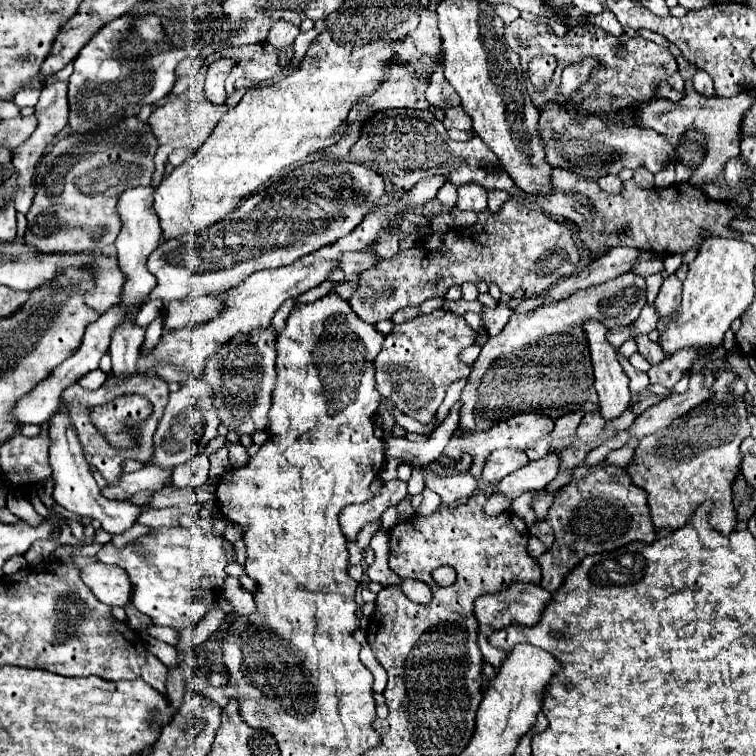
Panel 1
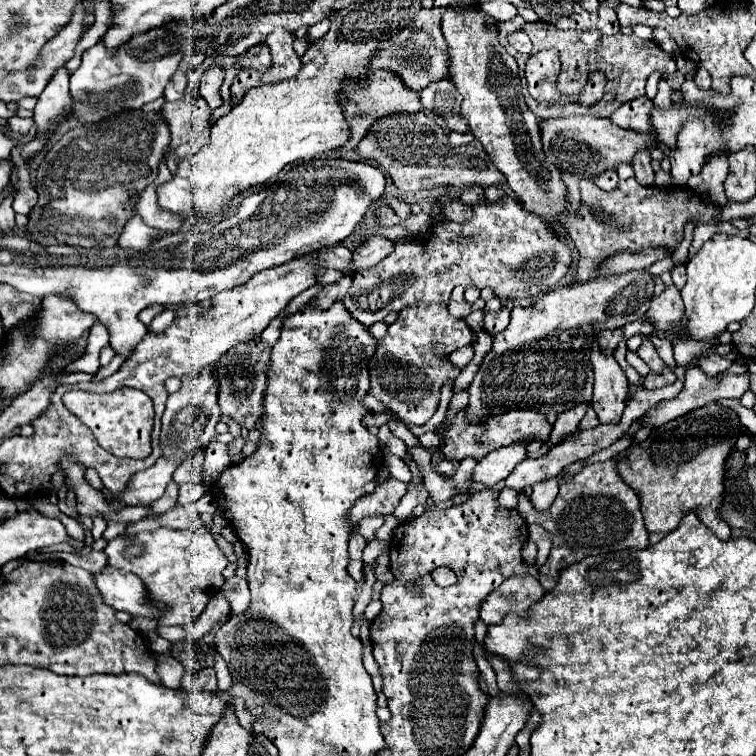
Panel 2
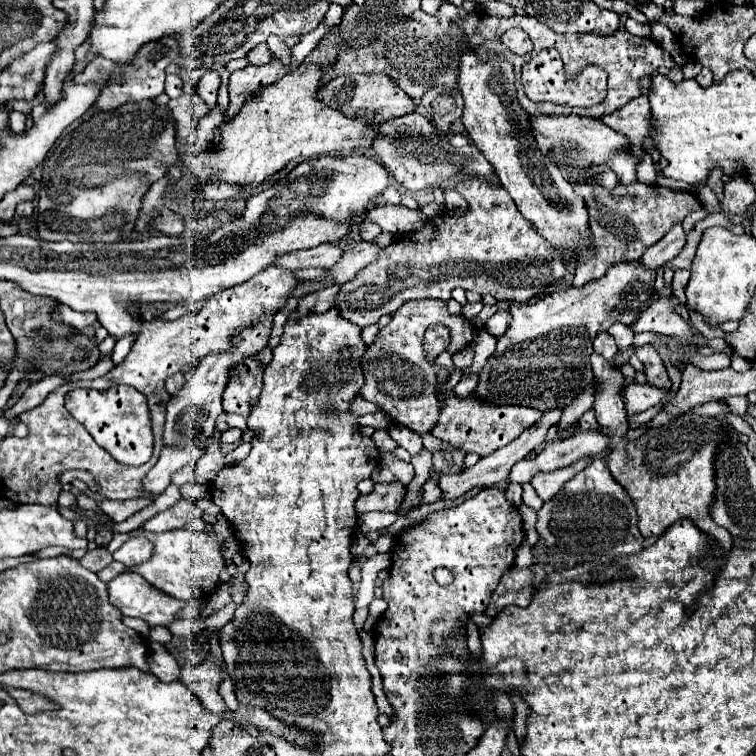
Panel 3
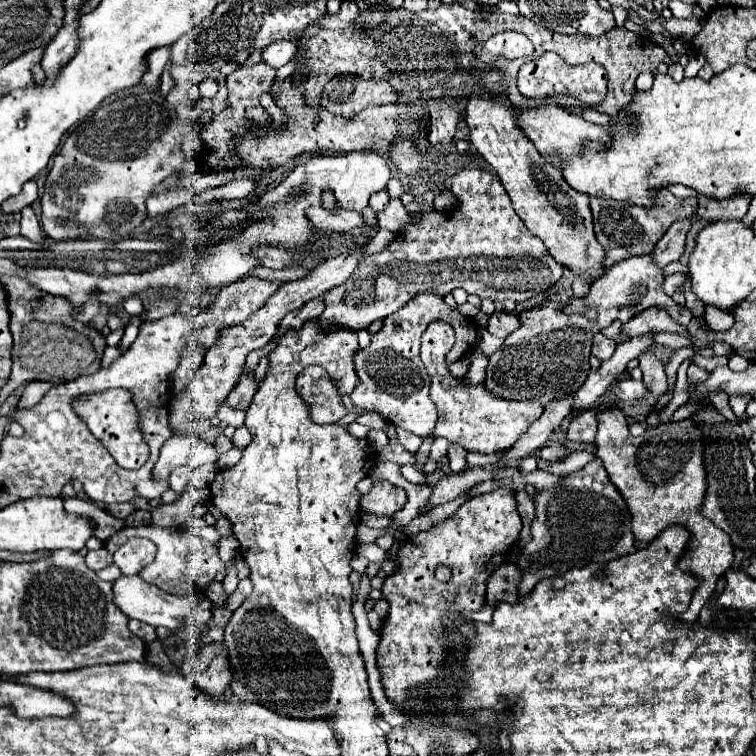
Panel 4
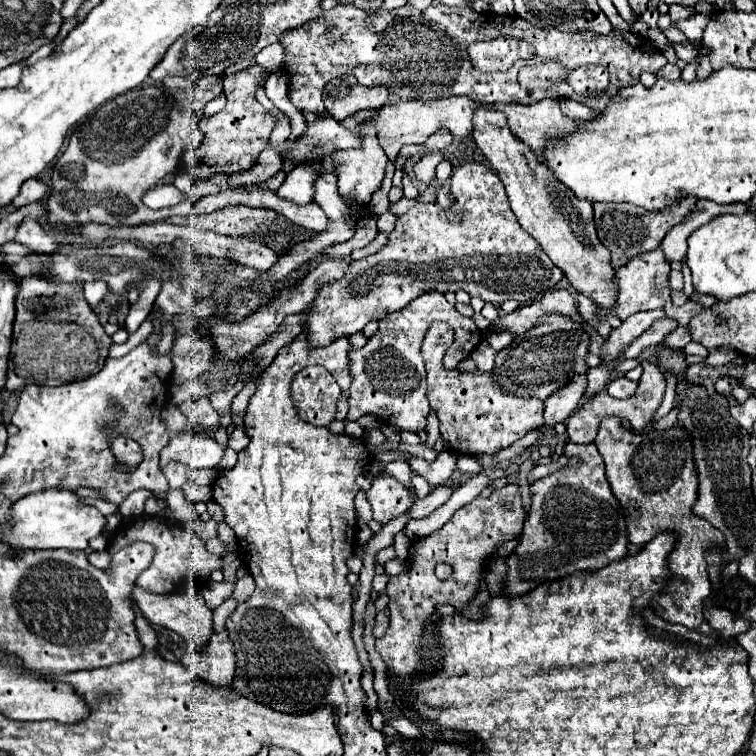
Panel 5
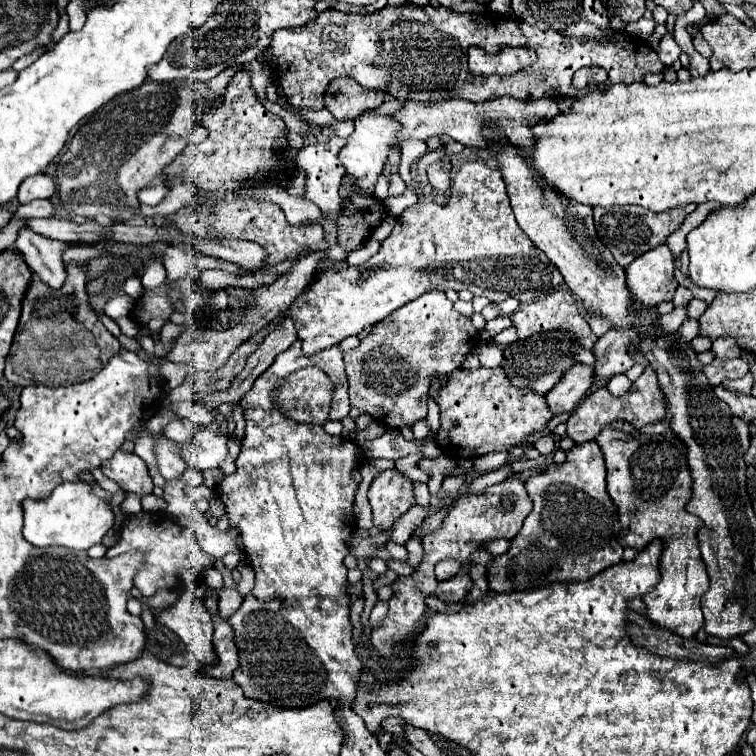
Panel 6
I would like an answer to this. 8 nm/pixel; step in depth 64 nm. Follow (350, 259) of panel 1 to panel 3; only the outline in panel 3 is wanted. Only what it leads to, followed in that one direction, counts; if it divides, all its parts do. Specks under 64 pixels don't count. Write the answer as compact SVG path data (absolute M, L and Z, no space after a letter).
M320 244L316 248L278 256L276 266L292 268L292 270L298 270L298 268L330 268L340 260L340 256L342 256L342 250L338 246Z

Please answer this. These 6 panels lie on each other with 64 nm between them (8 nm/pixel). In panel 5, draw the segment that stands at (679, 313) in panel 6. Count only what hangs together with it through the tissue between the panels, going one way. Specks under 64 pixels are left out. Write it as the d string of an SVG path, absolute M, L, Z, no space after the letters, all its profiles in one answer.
M664 316L664 318L656 320L656 324L654 324L652 328L648 328L648 332L644 332L642 336L638 336L638 338L626 348L624 356L626 356L626 358L638 358L642 350L646 350L646 348L650 348L650 346L658 346L658 344L660 344L672 330L676 330L676 328L678 328L678 322L676 322L674 318Z

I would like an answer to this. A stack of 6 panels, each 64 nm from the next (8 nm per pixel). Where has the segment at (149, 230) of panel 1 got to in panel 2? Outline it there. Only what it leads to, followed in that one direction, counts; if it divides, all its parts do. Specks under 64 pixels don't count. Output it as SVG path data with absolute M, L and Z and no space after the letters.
M134 214L134 218L128 220L128 224L126 224L126 228L118 240L118 246L144 252L156 240L156 234L158 234L156 228L150 228L148 224L144 224L144 220L138 214Z

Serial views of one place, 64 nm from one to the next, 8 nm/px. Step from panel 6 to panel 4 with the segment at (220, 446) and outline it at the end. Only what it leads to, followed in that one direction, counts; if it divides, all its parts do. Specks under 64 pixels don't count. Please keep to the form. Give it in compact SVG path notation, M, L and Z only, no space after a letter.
M172 436L162 446L160 458L154 466L154 474L158 480L166 480L168 474L182 464L192 468L212 464L218 460L218 452L212 442L206 442L196 436Z

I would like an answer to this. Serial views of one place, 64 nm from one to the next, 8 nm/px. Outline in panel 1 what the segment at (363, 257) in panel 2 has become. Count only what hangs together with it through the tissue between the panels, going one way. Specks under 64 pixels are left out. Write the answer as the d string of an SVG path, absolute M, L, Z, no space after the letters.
M382 232L376 238L376 244L370 248L370 252L376 252L376 256L380 256L380 260L388 260L398 252L398 236L390 234L390 232Z

